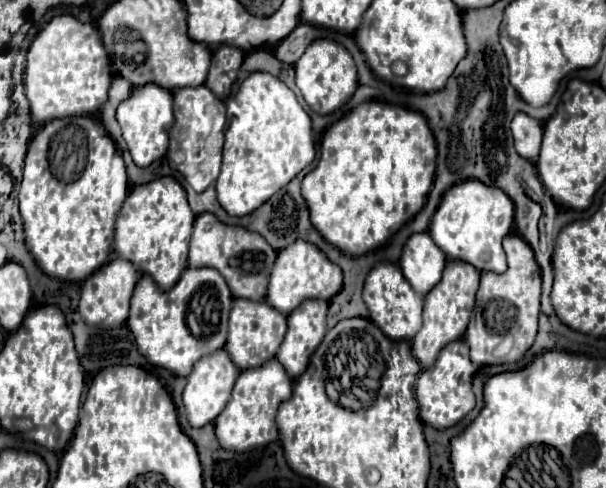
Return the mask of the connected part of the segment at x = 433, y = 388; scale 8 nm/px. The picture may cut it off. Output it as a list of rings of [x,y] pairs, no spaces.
[[[464,339],[448,343],[440,351],[436,365],[432,369],[422,371],[418,381],[416,381],[416,399],[418,399],[418,405],[420,405],[422,423],[442,431],[442,429],[454,427],[460,419],[464,419],[476,407],[476,399],[474,399],[474,393],[472,393],[474,373],[476,373],[476,367],[470,361],[468,347],[466,347]]]

